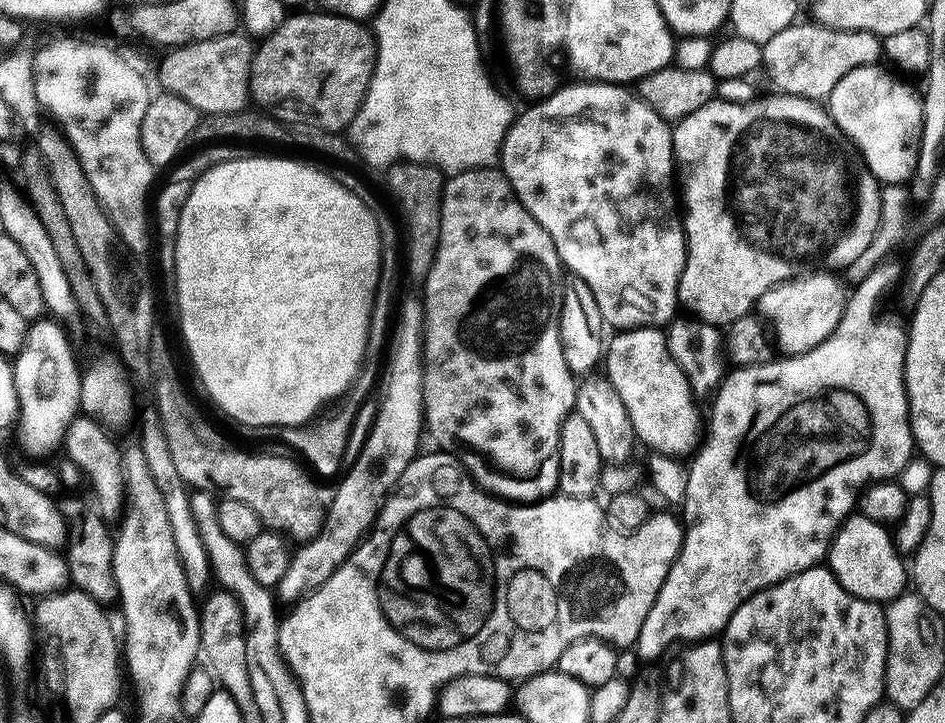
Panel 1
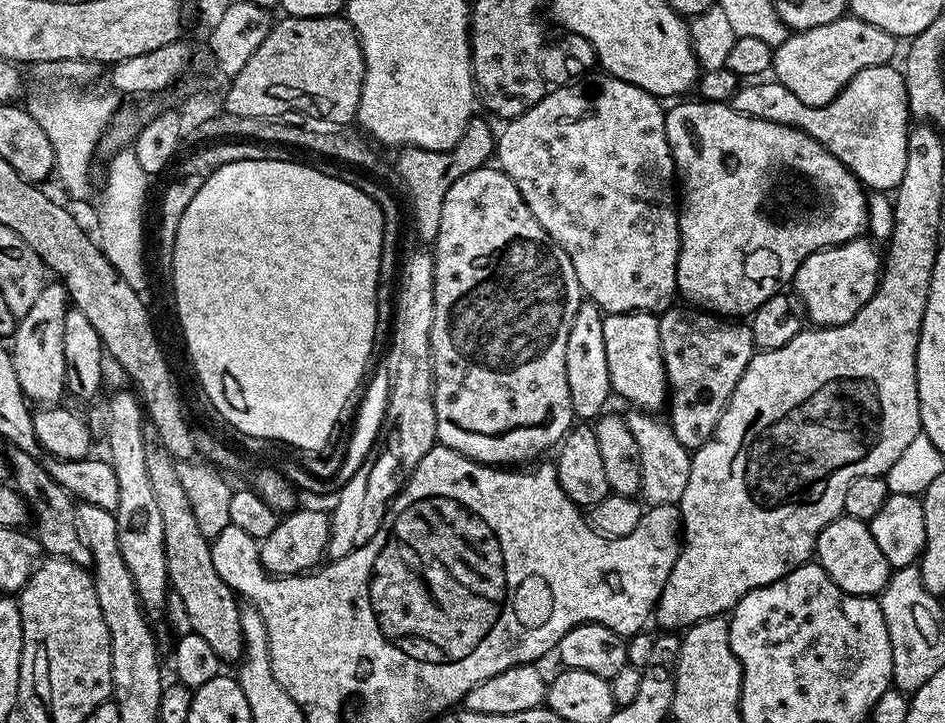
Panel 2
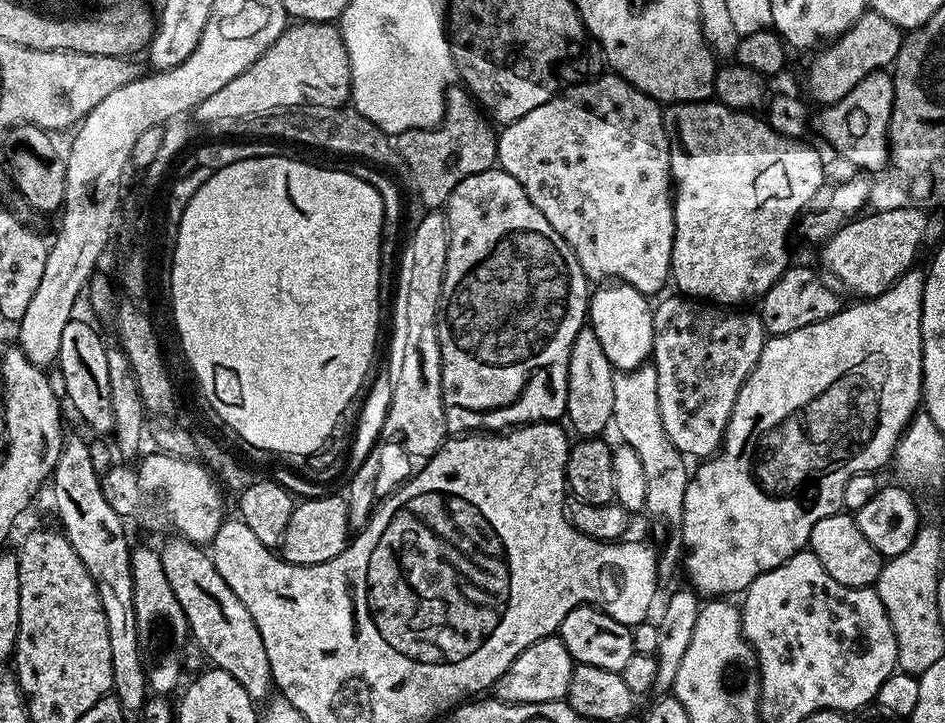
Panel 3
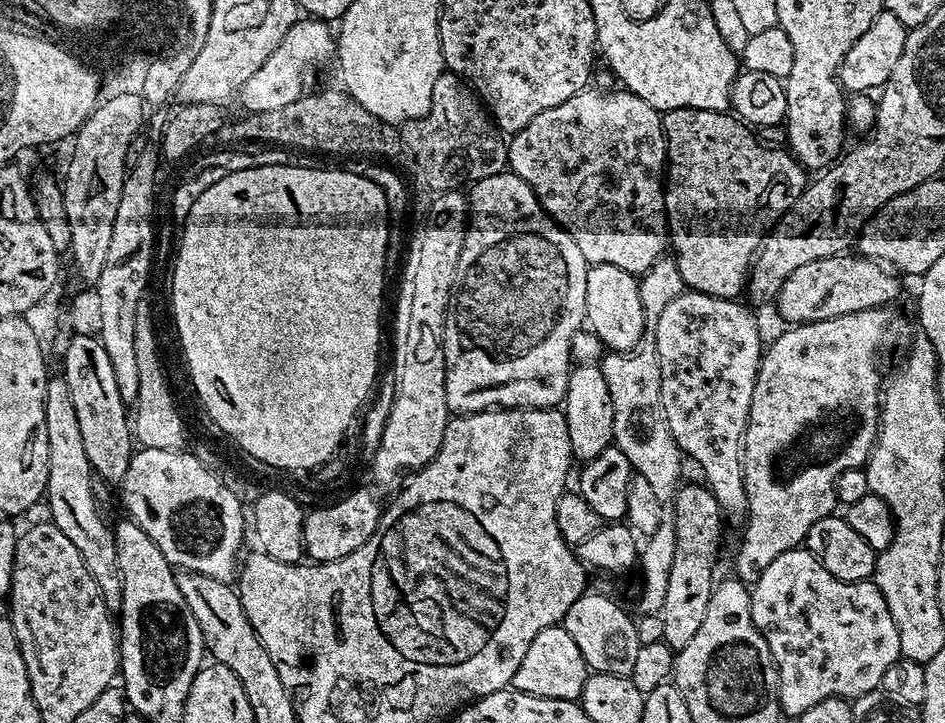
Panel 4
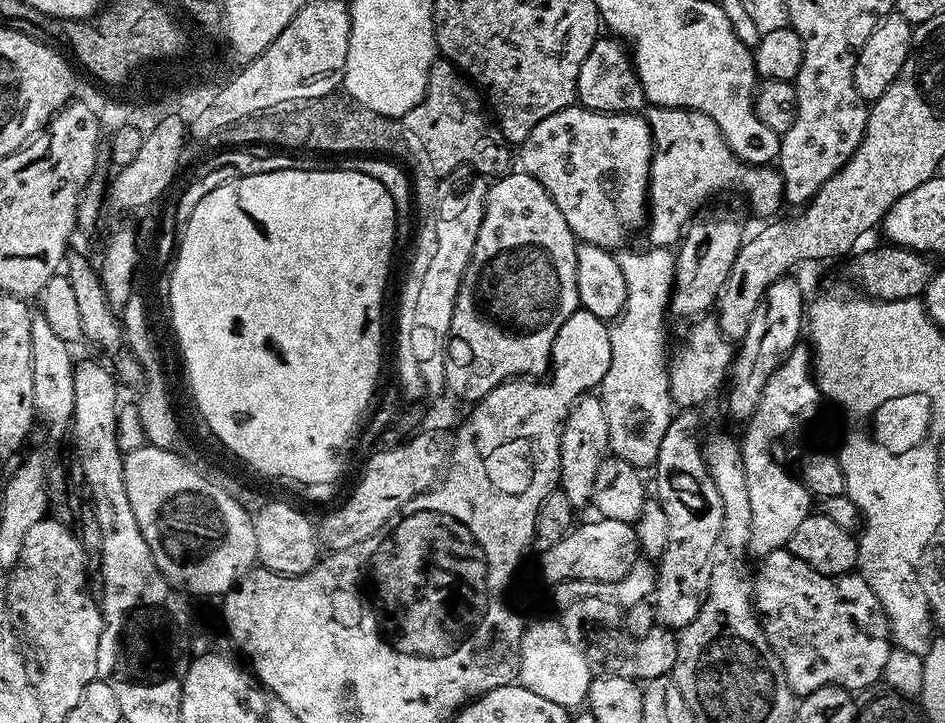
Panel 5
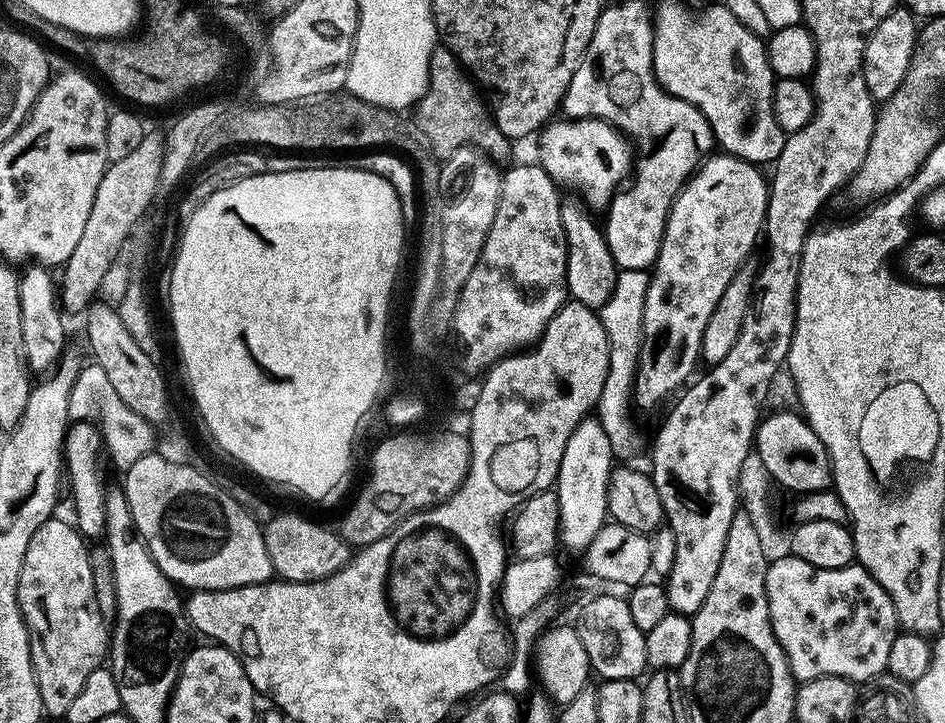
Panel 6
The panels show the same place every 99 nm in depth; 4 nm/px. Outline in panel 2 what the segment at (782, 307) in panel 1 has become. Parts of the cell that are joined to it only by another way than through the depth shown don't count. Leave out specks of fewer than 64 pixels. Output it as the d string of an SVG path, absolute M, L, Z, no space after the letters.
M857 238L833 248L818 250L802 261L790 284L791 287L796 287L794 296L803 315L807 319L809 316L813 325L833 328L848 324L854 314L858 314L858 310L862 310L862 306L870 302L880 285L882 252L878 249L880 248L871 239Z

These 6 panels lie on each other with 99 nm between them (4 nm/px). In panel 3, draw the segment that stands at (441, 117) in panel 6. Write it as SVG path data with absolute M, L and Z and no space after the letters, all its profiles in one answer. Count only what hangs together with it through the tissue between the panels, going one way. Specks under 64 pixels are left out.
M453 86L444 98L444 119L435 128L395 133L394 147L397 157L401 161L404 159L425 209L440 210L447 205L450 194L462 178L470 178L470 174L484 172L497 163L497 135L497 129L472 99L471 92L463 86Z

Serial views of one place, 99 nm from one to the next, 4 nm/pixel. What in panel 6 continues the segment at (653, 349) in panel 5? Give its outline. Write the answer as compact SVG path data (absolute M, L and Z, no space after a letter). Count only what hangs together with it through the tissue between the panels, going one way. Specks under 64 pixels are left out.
M620 270L616 273L614 290L610 298L598 309L602 326L608 339L608 369L606 386L594 412L600 421L606 438L610 438L613 457L620 462L632 462L640 452L644 440L640 437L640 428L632 417L634 413L634 393L636 391L636 371L640 357L640 343L644 337L644 307L648 290L649 273L645 270Z

